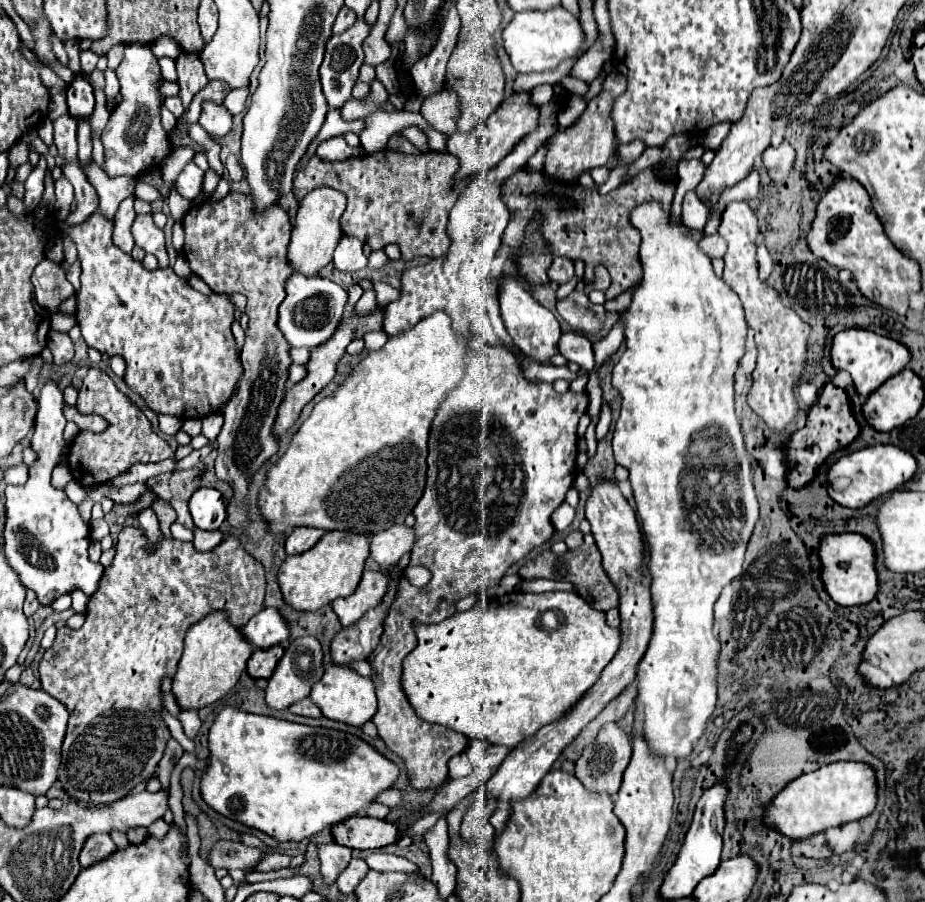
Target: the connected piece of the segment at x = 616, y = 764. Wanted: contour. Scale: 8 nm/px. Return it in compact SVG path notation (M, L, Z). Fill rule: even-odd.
M607 724L601 728L597 740L587 746L581 754L581 758L577 760L575 764L575 776L583 782L583 786L591 792L605 792L609 796L617 794L619 786L621 786L621 780L623 780L623 772L631 760L631 742L629 742L629 736L617 728L617 724Z

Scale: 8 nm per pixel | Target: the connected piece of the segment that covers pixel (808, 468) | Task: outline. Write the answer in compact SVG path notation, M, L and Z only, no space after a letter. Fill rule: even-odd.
M825 384L819 402L811 408L809 416L807 416L807 424L805 428L797 430L785 444L785 448L789 450L789 458L787 458L787 466L789 466L789 486L791 488L805 488L809 482L813 482L819 466L839 448L847 446L853 442L853 438L859 436L859 422L855 420L849 396L843 388L837 388L833 384Z

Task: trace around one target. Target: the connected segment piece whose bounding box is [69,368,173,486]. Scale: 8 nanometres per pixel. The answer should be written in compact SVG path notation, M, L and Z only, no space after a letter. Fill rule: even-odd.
M89 368L83 380L83 386L77 398L77 410L81 414L101 414L109 422L107 432L103 432L101 436L85 436L85 432L81 432L73 440L73 446L69 452L69 468L71 468L71 474L73 474L73 466L79 466L83 470L83 474L75 476L75 480L83 486L105 484L117 474L125 472L131 464L161 462L173 456L173 450L169 448L169 444L151 430L151 422L147 420L143 410L137 408L115 386L115 382L109 382L109 378L97 378L97 368Z

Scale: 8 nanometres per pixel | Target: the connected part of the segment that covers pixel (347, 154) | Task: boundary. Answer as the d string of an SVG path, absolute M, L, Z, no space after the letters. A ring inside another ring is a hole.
M335 136L335 138L329 138L329 140L323 140L319 146L317 146L317 152L315 152L319 158L325 158L325 160L345 160L345 158L353 158L353 156L359 156L363 154L361 148L351 148L343 136Z

